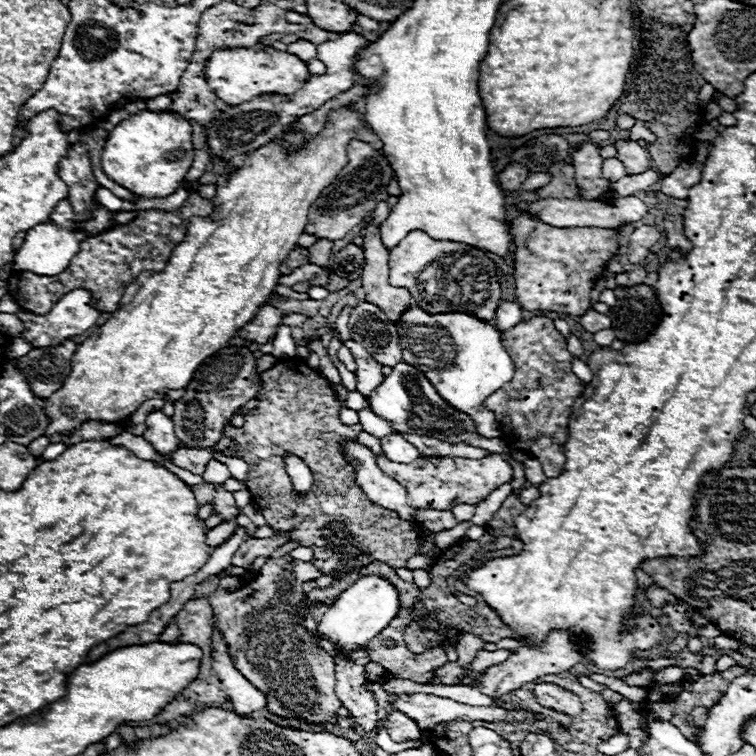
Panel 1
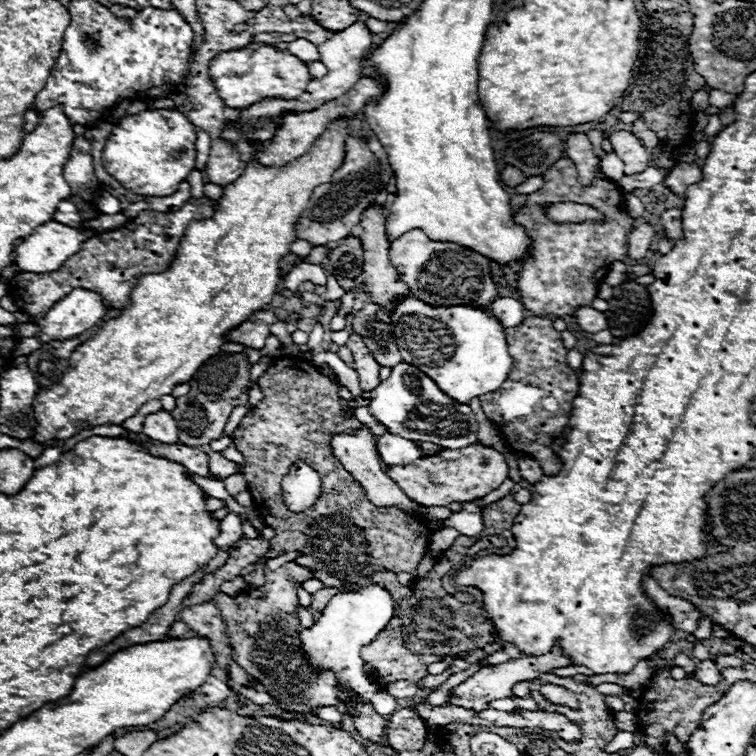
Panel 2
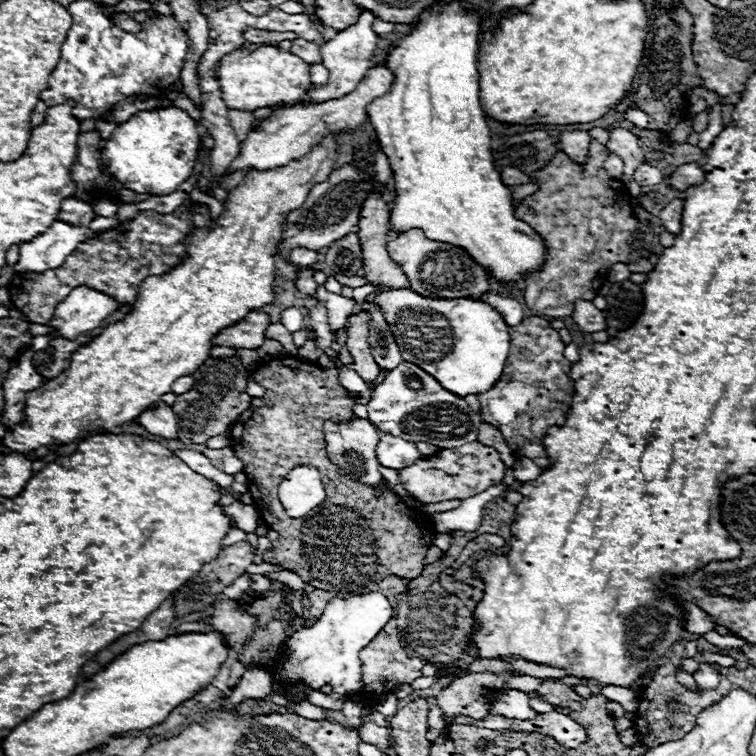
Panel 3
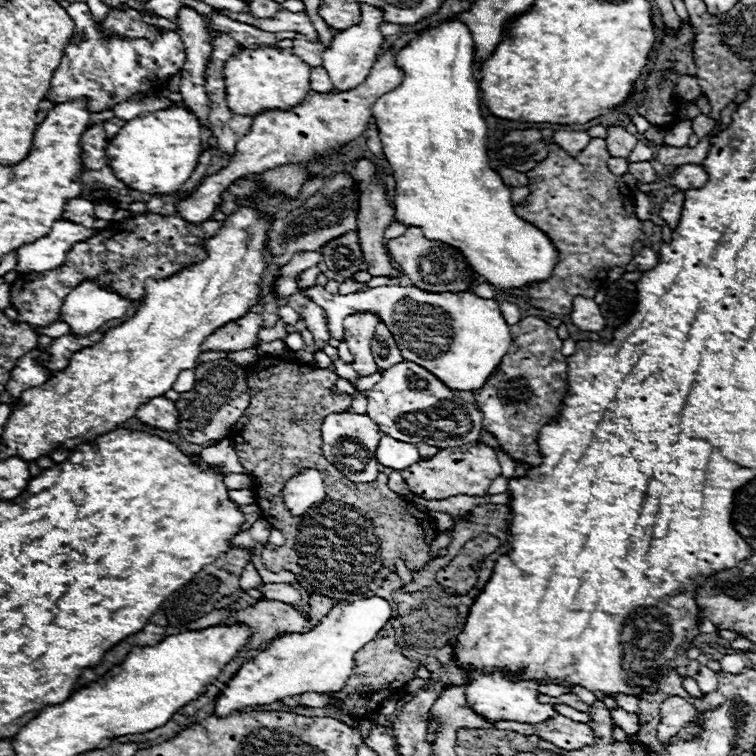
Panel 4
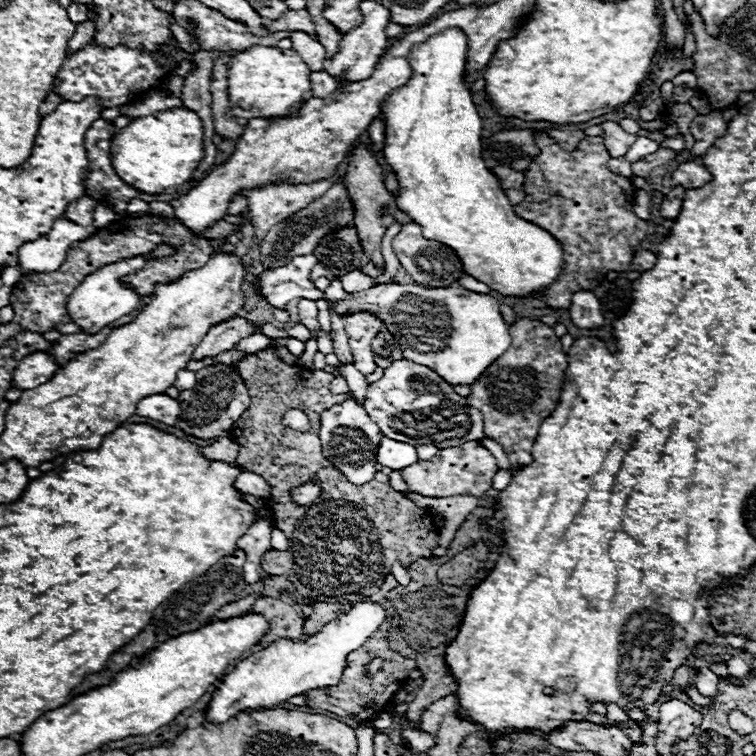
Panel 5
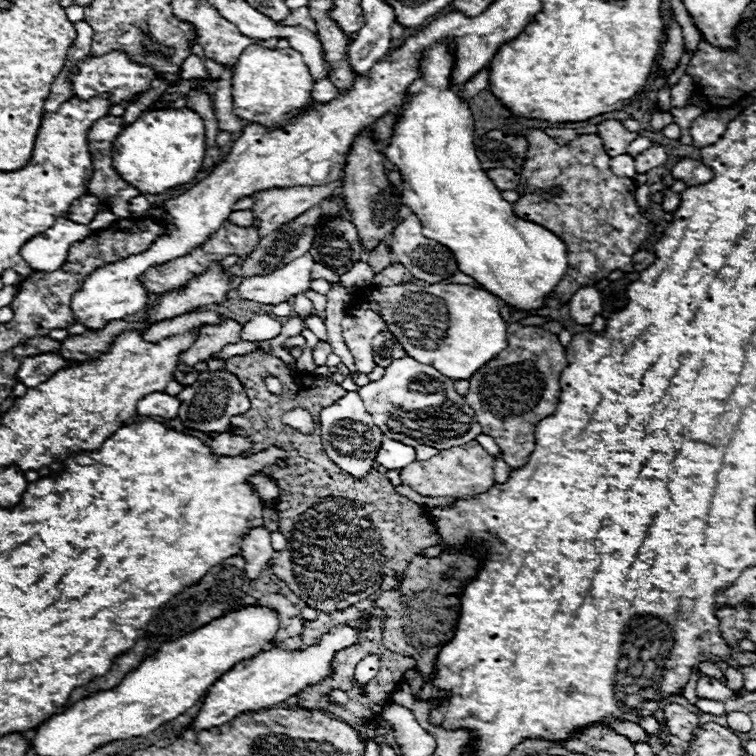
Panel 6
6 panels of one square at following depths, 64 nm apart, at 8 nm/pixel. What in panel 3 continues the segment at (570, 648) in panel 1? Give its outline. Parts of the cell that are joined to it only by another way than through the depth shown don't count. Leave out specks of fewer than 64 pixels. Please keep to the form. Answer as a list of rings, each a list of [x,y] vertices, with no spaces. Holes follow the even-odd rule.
[[[478,672],[478,674],[468,674],[462,678],[454,678],[450,686],[446,686],[442,692],[438,692],[436,702],[442,714],[448,718],[446,726],[452,726],[452,718],[456,716],[468,716],[472,720],[482,720],[486,716],[488,702],[482,696],[484,688],[492,686],[502,686],[506,684],[502,676],[490,674],[490,672]]]

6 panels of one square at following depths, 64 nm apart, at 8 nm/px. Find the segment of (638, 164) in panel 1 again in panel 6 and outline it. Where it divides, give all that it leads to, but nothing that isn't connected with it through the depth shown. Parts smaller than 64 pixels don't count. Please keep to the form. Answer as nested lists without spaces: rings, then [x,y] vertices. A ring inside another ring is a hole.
[[[604,120],[598,124],[598,136],[610,156],[624,154],[628,144],[638,138],[638,132],[630,132],[622,126],[620,120]]]

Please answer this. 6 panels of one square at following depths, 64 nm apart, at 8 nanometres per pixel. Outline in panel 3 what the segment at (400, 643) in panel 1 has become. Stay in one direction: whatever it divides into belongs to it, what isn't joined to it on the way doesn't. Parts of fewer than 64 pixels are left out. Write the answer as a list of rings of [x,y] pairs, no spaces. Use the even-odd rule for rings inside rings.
[[[386,626],[366,648],[360,652],[360,662],[362,662],[362,682],[364,682],[364,692],[360,694],[362,698],[372,700],[372,696],[382,696],[384,688],[394,686],[394,684],[410,684],[412,680],[422,676],[422,666],[426,664],[424,658],[408,658],[406,650],[400,646],[400,632],[396,626]]]

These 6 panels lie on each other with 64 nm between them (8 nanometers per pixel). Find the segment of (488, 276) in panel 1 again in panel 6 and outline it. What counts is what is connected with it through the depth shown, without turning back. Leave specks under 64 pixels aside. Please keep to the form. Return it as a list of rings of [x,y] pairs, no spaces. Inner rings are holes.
[[[410,214],[410,218],[406,218],[402,224],[398,224],[392,232],[392,240],[390,240],[390,248],[394,254],[394,262],[404,264],[418,280],[424,280],[428,284],[438,284],[444,282],[446,278],[450,278],[456,272],[456,258],[454,254],[442,246],[436,240],[430,240],[426,236],[422,236],[422,224],[418,220],[416,214]]]

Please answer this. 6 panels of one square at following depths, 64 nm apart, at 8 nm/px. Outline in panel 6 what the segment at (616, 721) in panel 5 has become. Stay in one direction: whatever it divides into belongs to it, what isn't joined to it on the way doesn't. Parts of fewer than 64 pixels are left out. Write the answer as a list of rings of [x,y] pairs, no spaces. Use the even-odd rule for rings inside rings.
[[[618,722],[616,724],[616,730],[626,736],[630,742],[648,742],[648,736],[644,734],[644,730],[636,724],[630,724],[630,722]]]

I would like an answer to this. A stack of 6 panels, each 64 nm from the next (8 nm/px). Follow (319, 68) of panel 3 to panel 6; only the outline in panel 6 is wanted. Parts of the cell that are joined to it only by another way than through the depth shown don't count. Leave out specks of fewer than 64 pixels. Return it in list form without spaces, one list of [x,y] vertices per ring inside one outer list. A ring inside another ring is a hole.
[[[316,80],[316,82],[314,82],[312,98],[316,100],[316,102],[320,102],[320,104],[332,102],[337,94],[338,89],[330,82],[330,80]]]

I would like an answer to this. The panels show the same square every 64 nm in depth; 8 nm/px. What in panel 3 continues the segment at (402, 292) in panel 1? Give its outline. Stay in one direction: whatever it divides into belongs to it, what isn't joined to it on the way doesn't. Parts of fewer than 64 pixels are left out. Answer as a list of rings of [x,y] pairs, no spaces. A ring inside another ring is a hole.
[[[372,192],[362,206],[360,212],[360,222],[358,222],[358,236],[360,236],[360,246],[362,246],[362,254],[364,254],[364,268],[366,268],[366,278],[370,282],[378,282],[380,288],[406,288],[408,280],[406,274],[400,270],[398,264],[392,262],[392,258],[388,256],[386,244],[388,244],[388,230],[390,230],[390,208],[388,204],[382,200],[382,196],[378,192]]]

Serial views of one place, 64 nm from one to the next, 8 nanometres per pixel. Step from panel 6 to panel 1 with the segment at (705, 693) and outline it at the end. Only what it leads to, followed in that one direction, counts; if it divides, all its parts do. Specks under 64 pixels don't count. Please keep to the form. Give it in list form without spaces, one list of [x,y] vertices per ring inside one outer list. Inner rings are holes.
[[[702,656],[702,660],[696,664],[696,670],[698,670],[702,676],[714,674],[714,672],[716,672],[716,658],[712,658],[712,656]]]

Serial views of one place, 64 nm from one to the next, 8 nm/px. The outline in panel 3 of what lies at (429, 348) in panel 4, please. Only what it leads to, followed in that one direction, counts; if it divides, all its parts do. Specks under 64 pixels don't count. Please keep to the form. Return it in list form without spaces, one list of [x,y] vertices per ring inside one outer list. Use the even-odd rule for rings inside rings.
[[[294,248],[294,252],[290,254],[290,264],[294,264],[296,268],[304,266],[313,266],[321,259],[318,252],[310,252],[306,248]],[[318,286],[316,288],[316,296],[318,296],[318,302],[322,306],[326,306],[328,310],[328,324],[332,328],[332,332],[340,332],[346,324],[346,318],[348,314],[352,314],[352,308],[356,306],[356,300],[354,298],[344,298],[340,294],[330,294],[326,292],[324,286]],[[390,288],[368,294],[366,304],[382,310],[402,358],[430,372],[452,394],[486,392],[504,370],[510,352],[508,324],[488,302],[476,298],[426,298],[410,288]]]

